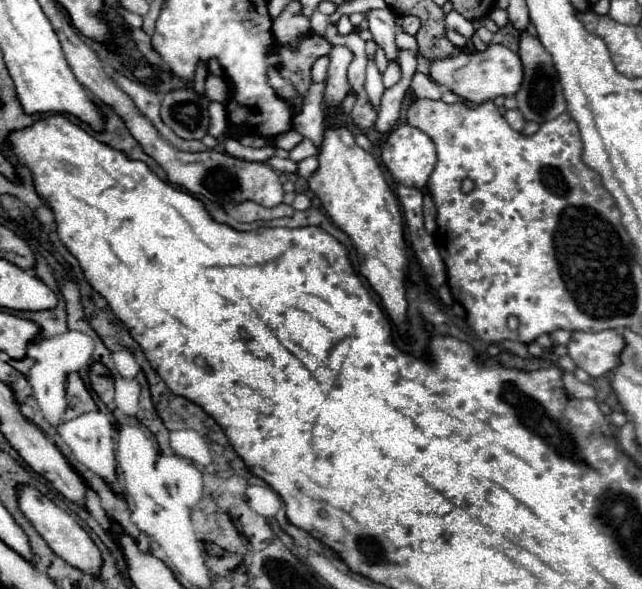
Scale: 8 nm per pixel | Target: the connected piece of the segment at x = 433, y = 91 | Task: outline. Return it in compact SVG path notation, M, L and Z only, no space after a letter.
M415 73L411 79L411 91L415 91L417 97L427 97L427 99L441 99L443 89L423 73Z

